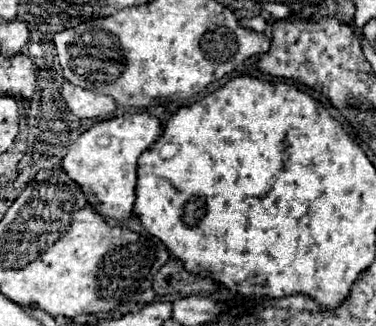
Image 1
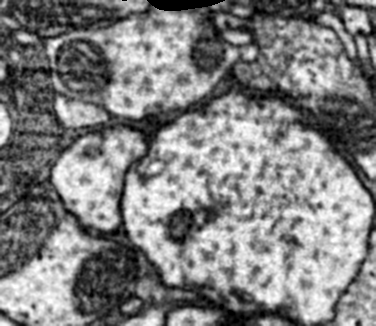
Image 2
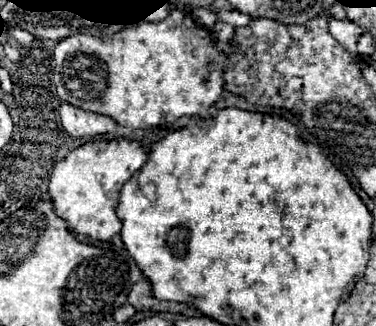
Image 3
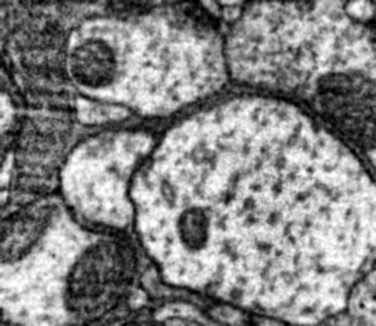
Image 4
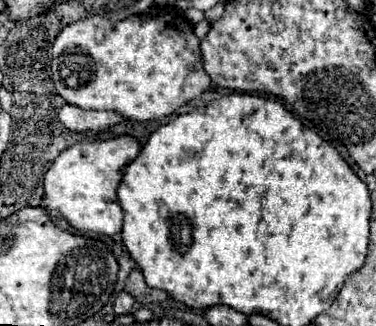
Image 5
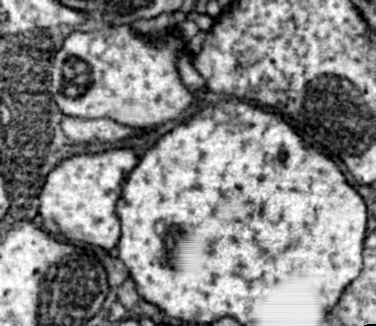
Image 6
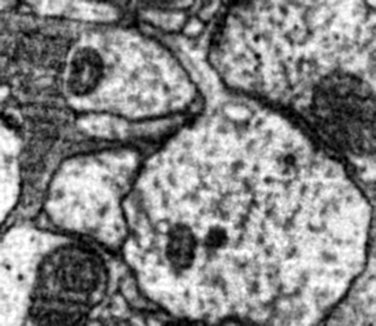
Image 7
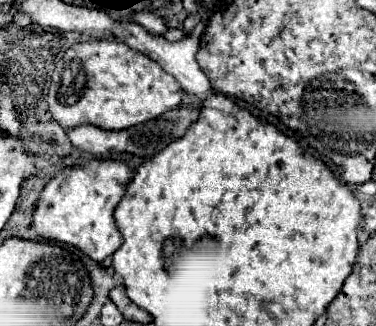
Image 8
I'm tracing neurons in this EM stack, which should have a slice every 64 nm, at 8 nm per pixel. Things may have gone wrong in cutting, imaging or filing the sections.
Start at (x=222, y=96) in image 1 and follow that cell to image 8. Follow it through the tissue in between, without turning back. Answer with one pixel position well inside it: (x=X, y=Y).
(x=234, y=229)

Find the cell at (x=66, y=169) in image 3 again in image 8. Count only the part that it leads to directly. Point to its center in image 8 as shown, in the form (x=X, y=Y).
(x=77, y=207)

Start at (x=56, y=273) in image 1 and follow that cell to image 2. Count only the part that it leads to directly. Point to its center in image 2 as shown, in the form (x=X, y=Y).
(x=39, y=266)

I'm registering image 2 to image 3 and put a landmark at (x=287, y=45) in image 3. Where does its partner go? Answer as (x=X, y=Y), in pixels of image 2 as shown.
(x=282, y=33)

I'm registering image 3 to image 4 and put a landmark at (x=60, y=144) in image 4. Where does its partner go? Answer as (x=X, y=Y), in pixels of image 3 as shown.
(x=47, y=158)

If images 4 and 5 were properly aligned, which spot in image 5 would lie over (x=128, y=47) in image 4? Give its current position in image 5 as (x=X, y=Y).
(x=113, y=49)

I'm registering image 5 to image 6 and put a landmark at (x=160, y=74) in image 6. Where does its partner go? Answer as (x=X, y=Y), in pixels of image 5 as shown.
(x=160, y=66)

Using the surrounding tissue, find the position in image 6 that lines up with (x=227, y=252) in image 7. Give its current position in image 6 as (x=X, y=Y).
(x=220, y=256)

